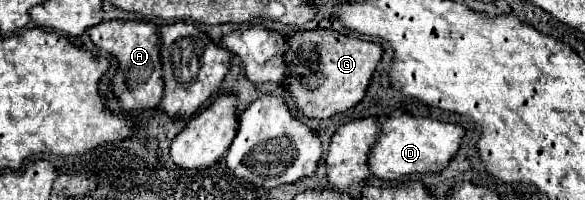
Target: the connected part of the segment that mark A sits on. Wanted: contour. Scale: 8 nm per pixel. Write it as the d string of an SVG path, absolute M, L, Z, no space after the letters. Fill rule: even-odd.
M108 20L90 28L92 42L118 58L118 70L112 80L112 92L130 114L142 108L154 108L164 94L162 64L160 64L160 34L152 22L142 20Z

